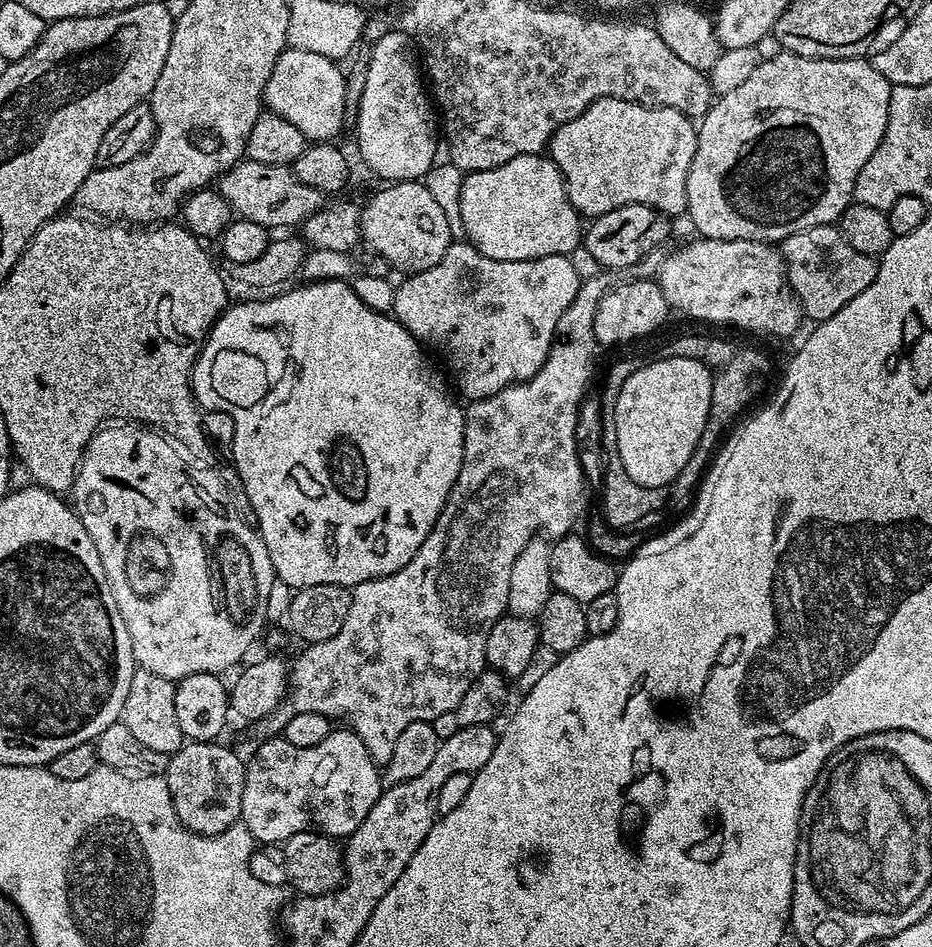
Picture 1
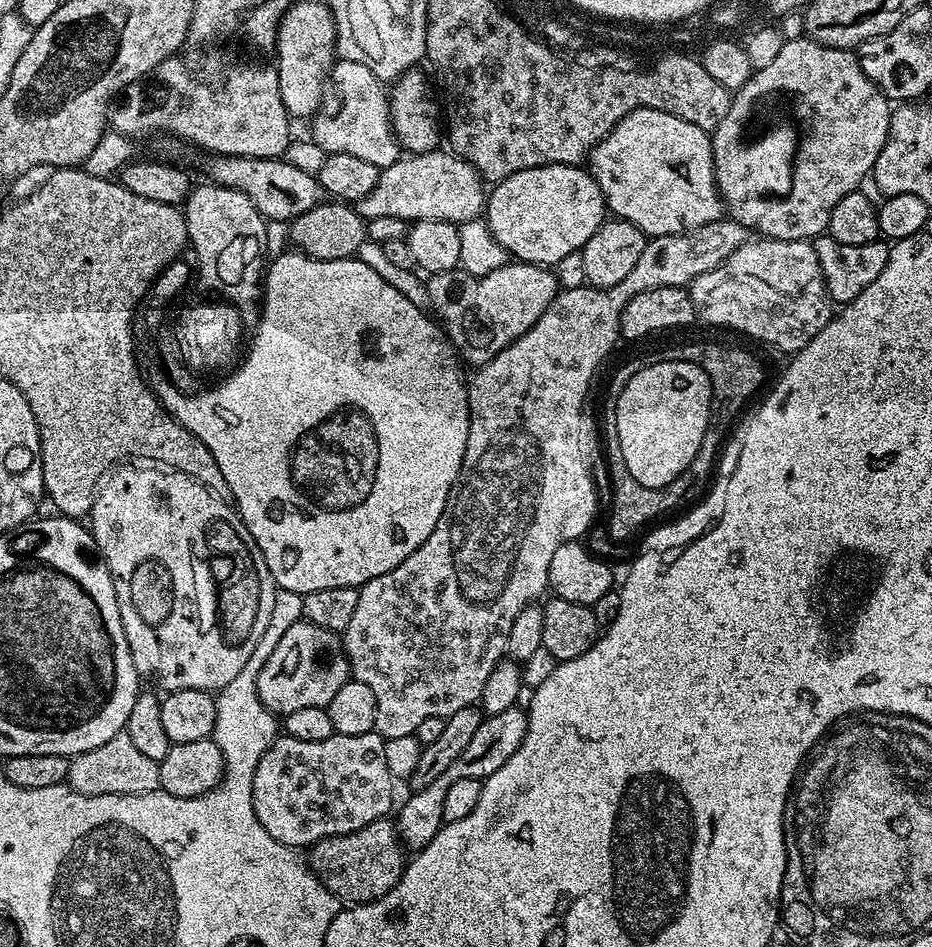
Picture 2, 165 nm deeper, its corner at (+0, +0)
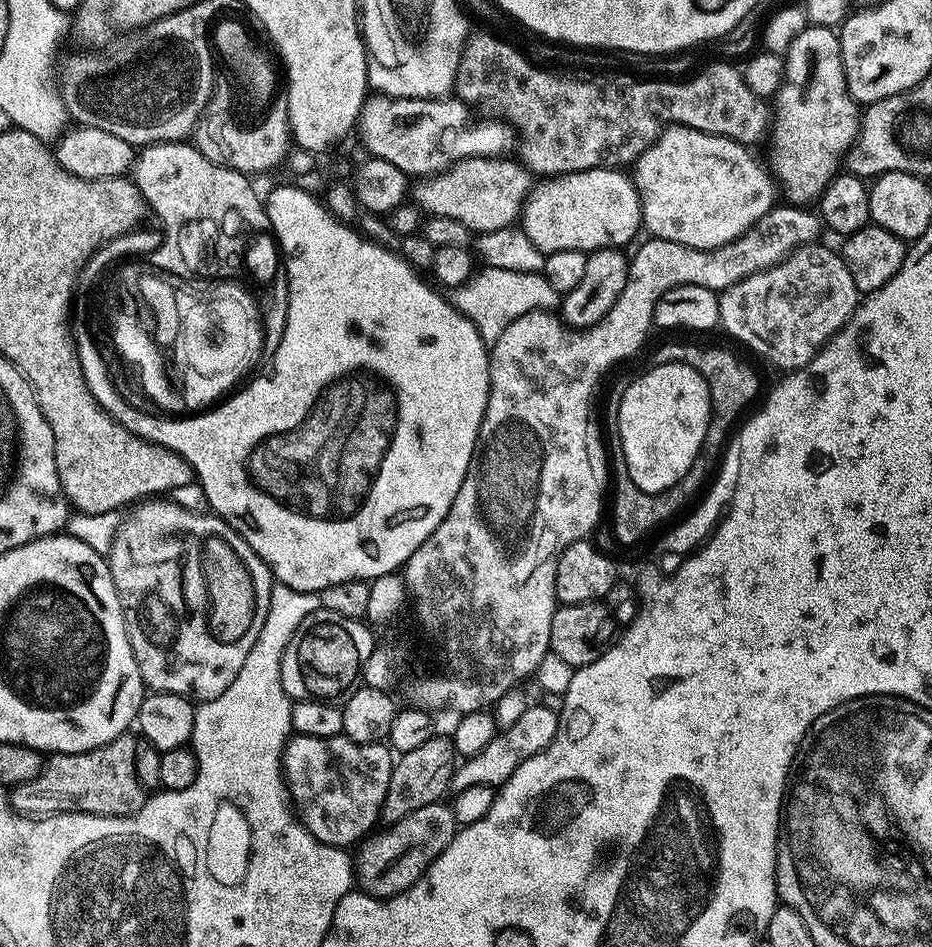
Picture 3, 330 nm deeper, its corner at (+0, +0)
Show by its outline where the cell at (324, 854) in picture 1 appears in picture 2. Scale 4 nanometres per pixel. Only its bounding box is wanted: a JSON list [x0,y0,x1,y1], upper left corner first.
[310,818,406,906]

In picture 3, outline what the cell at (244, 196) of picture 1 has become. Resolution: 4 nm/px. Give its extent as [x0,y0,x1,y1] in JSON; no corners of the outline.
[410,156,534,234]

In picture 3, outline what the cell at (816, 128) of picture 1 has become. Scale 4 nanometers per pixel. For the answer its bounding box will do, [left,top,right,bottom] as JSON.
[767,26,861,206]

